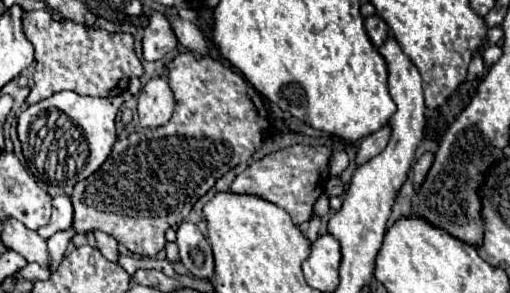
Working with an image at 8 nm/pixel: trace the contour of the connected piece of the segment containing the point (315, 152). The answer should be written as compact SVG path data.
M291 145L275 153L253 161L243 173L239 173L231 185L233 193L259 195L279 207L283 207L295 225L309 221L313 215L313 203L323 193L329 181L329 157L331 147L327 145Z

